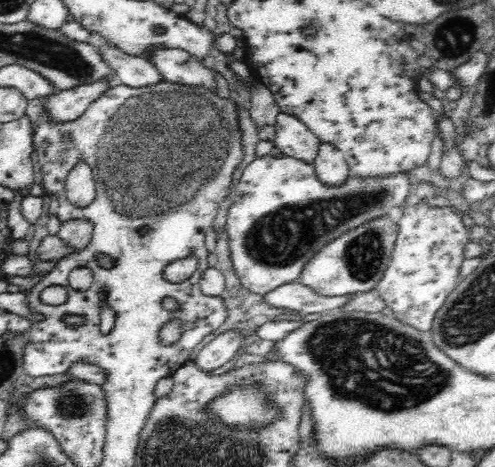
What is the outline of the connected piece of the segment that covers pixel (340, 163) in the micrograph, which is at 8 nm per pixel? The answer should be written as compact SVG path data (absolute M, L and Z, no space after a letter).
M332 142L318 143L317 153L312 163L316 167L318 177L326 183L342 182L350 174L344 153Z

